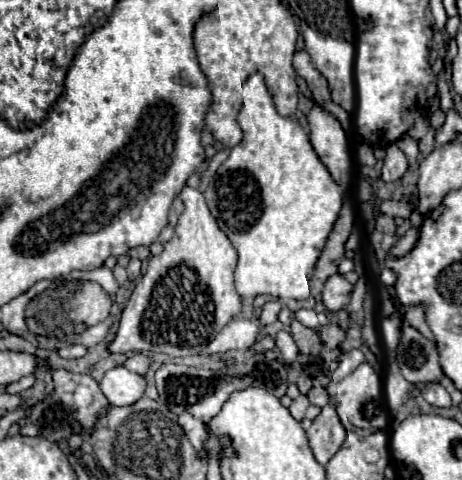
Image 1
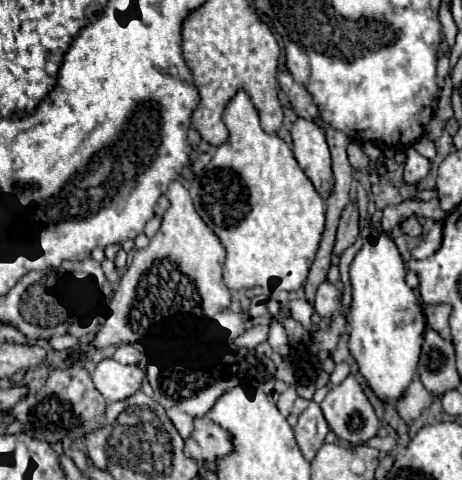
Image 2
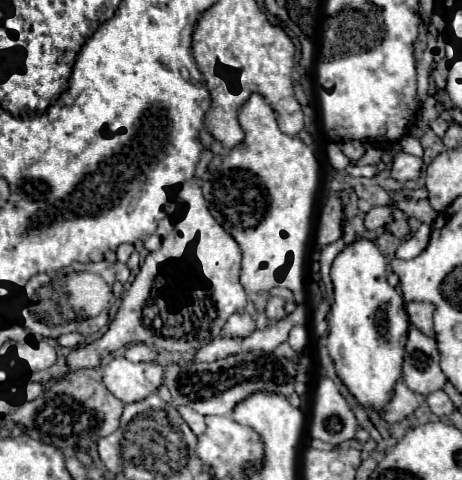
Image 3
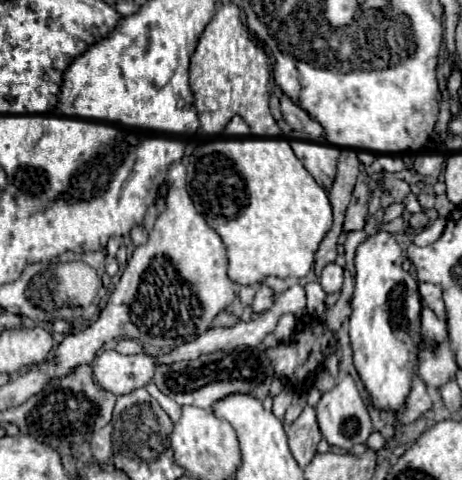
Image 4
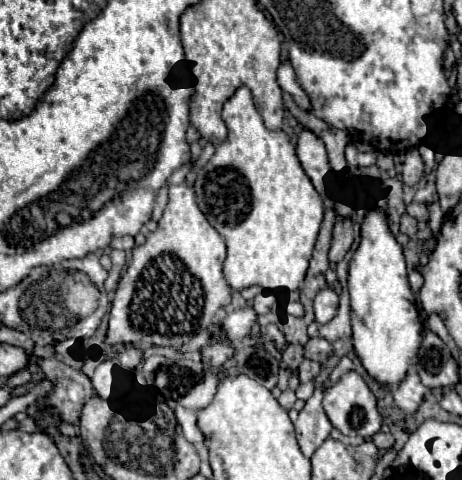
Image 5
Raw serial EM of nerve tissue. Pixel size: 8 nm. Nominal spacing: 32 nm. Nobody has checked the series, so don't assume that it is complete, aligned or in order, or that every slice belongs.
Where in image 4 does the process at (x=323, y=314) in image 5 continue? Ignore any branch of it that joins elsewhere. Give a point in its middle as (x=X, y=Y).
(x=333, y=277)

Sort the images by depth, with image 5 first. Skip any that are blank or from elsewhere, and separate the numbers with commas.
5, 1, 2, 3, 4

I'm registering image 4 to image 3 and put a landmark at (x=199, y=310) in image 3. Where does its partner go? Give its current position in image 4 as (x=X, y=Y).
(x=185, y=309)

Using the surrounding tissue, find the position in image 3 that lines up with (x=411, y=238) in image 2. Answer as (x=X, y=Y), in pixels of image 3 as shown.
(x=396, y=238)

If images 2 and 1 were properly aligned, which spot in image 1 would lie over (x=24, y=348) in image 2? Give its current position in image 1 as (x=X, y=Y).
(x=30, y=355)

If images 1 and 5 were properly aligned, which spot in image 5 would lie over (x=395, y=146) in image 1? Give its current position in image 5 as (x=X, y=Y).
(x=413, y=150)

